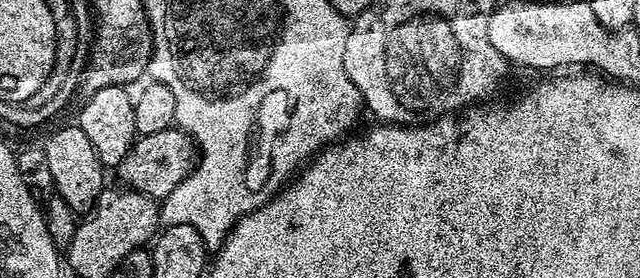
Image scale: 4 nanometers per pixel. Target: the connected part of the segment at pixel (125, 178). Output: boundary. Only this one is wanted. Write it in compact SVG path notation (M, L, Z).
M173 126L160 131L159 134L150 134L137 139L132 149L122 158L118 175L119 183L125 188L132 188L151 196L157 202L163 202L168 195L186 177L196 169L198 163L198 149L196 141L179 126Z

